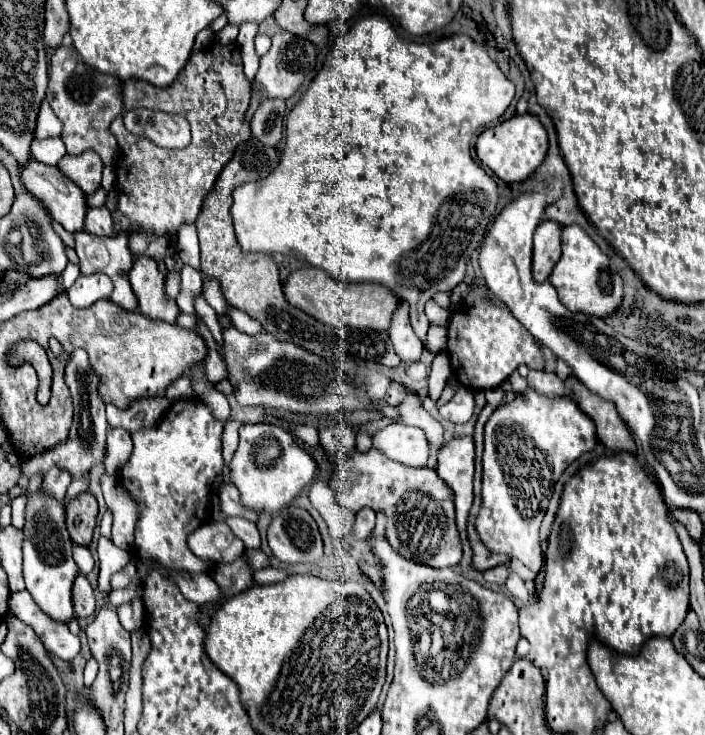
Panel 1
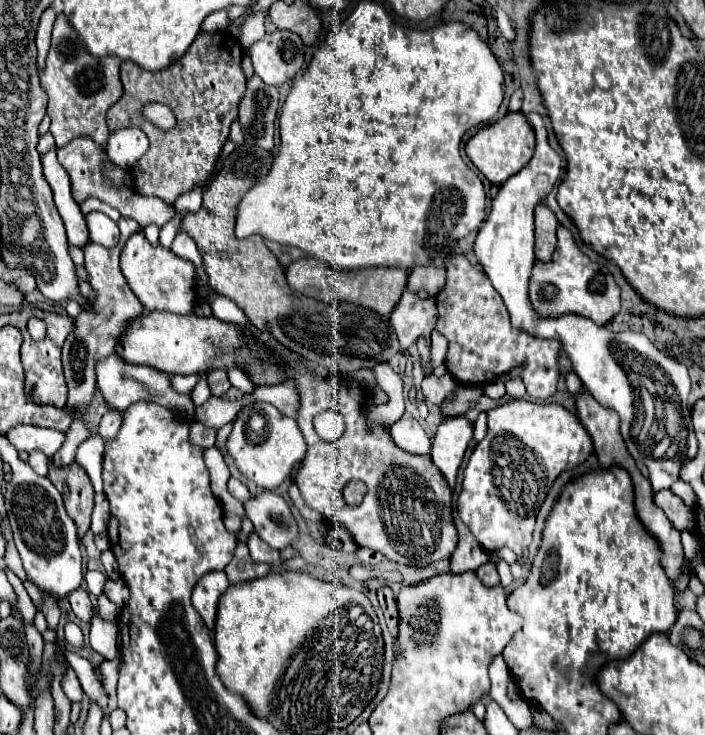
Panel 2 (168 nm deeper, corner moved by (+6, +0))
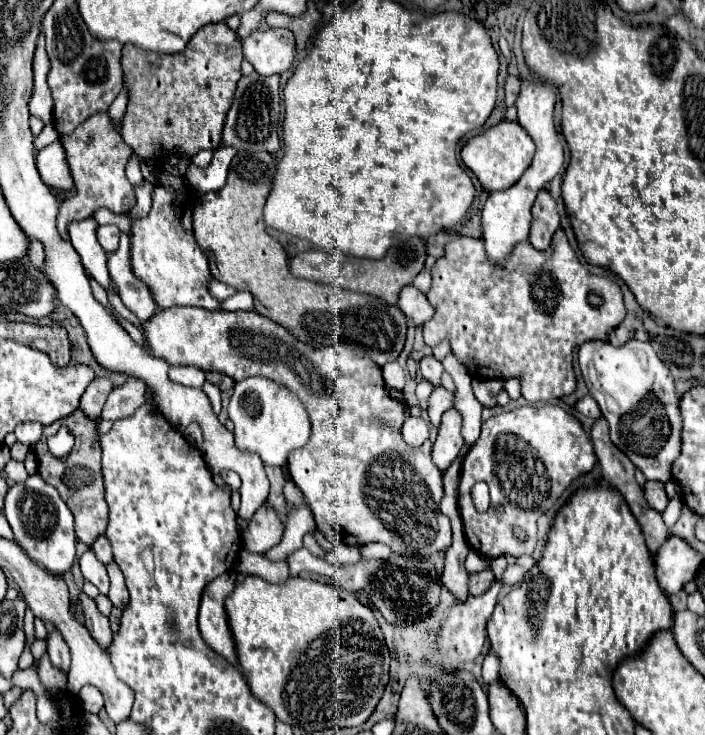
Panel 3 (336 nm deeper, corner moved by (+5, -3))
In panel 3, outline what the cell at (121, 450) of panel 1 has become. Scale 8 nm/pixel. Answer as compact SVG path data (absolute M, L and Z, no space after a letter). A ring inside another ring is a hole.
M134 376L128 378L122 386L108 394L108 400L102 408L102 420L120 420L134 414L134 410L146 402L146 390L148 388L144 388L142 380L136 380Z

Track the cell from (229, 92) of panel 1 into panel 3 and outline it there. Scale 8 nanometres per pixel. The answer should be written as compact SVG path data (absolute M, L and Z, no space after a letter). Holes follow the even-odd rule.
M220 22L220 24L208 24L204 28L200 28L192 40L188 40L184 52L178 52L178 54L158 54L158 52L144 52L142 48L136 48L134 44L124 44L122 46L122 68L124 68L124 80L126 80L126 86L130 90L130 100L128 100L128 110L126 110L126 116L122 120L122 138L128 146L134 148L134 152L140 156L140 158L164 158L168 154L174 154L178 150L184 150L188 156L194 156L198 154L200 150L216 150L220 146L220 140L222 140L222 128L224 128L224 120L226 120L226 112L234 100L234 90L236 90L236 84L238 80L242 78L242 72L240 72L240 64L242 64L244 56L242 56L242 42L240 42L240 36L230 30L226 26L226 22Z

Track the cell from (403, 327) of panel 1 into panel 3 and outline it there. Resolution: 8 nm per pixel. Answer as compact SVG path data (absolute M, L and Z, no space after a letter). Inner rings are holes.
M408 284L402 288L400 298L398 298L398 308L406 314L408 320L412 320L414 324L424 324L426 320L432 318L434 308L430 306L428 298L424 296L424 292L420 292L414 284Z

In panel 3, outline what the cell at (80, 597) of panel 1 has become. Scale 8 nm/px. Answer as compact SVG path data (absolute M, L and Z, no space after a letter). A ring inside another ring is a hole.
M80 596L80 604L84 610L84 626L88 628L88 632L92 632L92 638L100 644L100 648L108 650L112 646L112 630L110 630L110 622L106 616L102 616L94 604L94 600L90 600L88 596Z

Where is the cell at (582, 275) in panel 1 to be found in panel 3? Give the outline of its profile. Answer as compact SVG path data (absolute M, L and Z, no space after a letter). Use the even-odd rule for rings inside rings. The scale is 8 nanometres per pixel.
M562 228L556 230L546 252L532 248L532 244L524 240L516 244L512 256L508 256L500 268L488 260L482 238L454 238L446 244L446 254L436 260L430 274L432 286L426 296L436 308L436 314L424 324L426 344L434 348L442 338L448 338L454 356L472 376L498 380L520 378L522 396L528 402L548 402L572 394L576 390L572 350L588 340L608 340L610 330L614 330L626 316L620 286L604 276L584 270Z

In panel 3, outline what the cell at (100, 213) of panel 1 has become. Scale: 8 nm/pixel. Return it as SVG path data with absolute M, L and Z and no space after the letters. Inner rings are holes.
M98 226L98 240L108 254L116 252L118 240L120 240L120 230L116 226Z

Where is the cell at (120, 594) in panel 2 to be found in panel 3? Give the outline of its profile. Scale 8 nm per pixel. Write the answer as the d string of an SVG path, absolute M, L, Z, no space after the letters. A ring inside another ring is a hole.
M88 550L88 552L82 554L82 558L80 558L80 568L82 568L84 578L90 580L90 582L100 590L100 594L108 594L110 582L108 582L106 566L96 558L96 554L94 554L92 550Z

